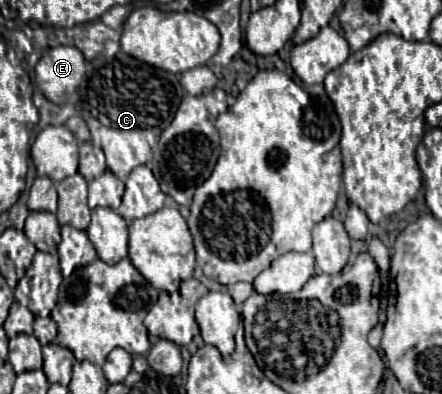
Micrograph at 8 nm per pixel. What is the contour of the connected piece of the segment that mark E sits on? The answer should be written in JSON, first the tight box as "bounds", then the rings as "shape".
{"bounds":[35,46,85,104],"shape":[[[55,46],[35,66],[37,88],[55,104],[65,104],[81,84],[83,76],[85,58],[75,46]]]}

